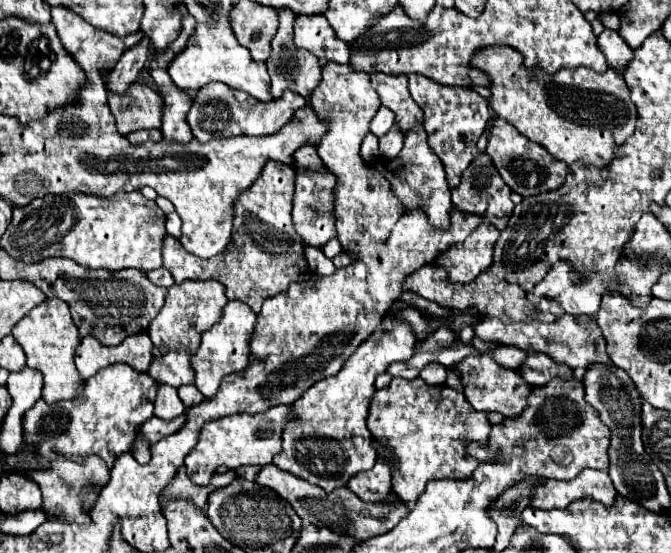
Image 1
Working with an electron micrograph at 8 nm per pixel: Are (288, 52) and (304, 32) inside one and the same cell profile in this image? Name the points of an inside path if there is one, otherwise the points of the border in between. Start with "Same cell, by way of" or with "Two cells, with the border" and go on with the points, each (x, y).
Two cells, with the border (298, 15), (294, 23), (294, 43), (300, 49), (305, 49), (306, 53), (313, 54), (323, 64)

